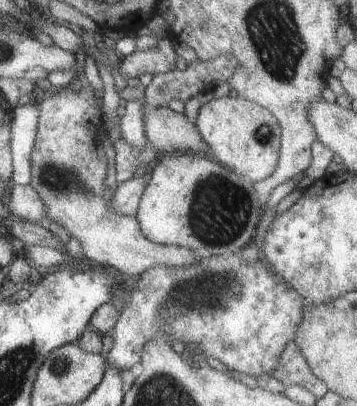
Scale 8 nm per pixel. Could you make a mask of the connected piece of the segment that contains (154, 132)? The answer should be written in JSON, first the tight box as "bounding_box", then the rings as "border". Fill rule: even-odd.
{"bounding_box":[144,100,210,156],"border":[[[144,100],[144,121],[148,144],[157,148],[159,152],[193,152],[209,156],[210,146],[203,140],[195,124],[189,122],[184,114],[173,112],[168,107],[150,107]]]}

